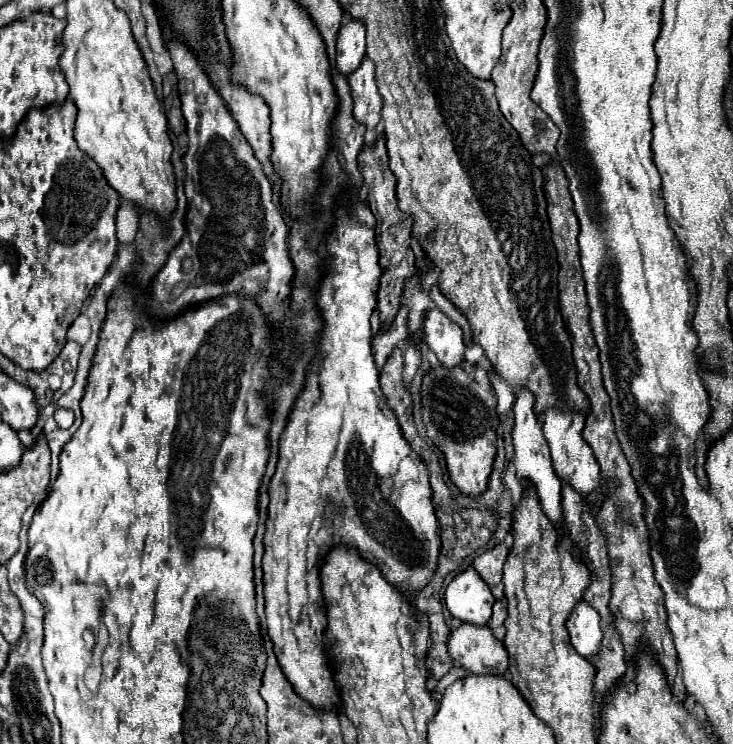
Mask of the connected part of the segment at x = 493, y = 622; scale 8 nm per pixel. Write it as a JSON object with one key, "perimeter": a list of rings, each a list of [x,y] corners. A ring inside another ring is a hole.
{"perimeter":[[[496,600],[494,604],[494,612],[492,612],[492,618],[490,618],[490,628],[496,628],[496,626],[502,626],[506,620],[506,600]]]}

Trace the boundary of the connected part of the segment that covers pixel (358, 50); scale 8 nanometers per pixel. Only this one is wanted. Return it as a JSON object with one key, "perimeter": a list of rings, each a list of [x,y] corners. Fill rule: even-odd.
{"perimeter":[[[356,20],[346,22],[340,28],[336,40],[336,68],[340,74],[348,76],[360,66],[360,62],[364,60],[366,50],[364,46],[366,46],[364,26],[360,26],[360,22]]]}

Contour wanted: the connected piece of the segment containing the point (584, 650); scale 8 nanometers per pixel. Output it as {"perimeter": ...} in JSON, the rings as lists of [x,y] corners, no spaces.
{"perimeter":[[[584,600],[576,604],[566,620],[566,630],[570,634],[570,644],[580,652],[584,658],[594,662],[600,650],[602,628],[598,612]]]}

